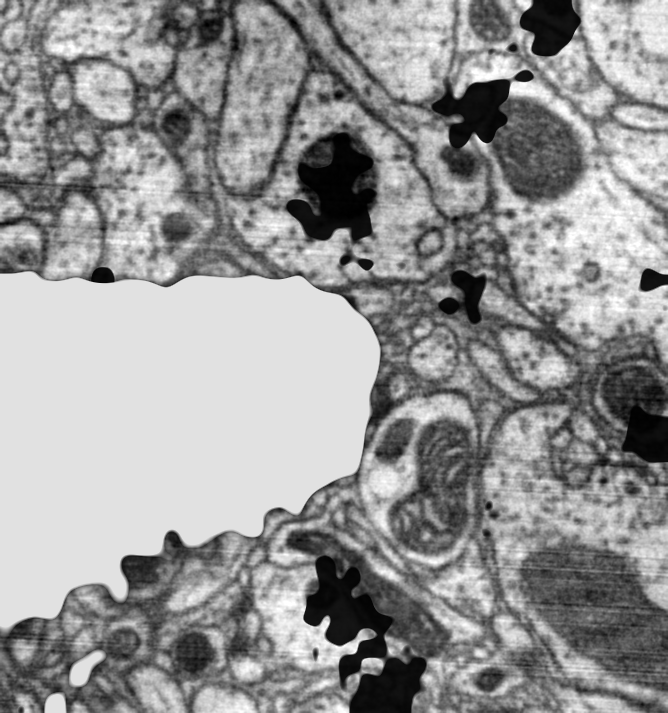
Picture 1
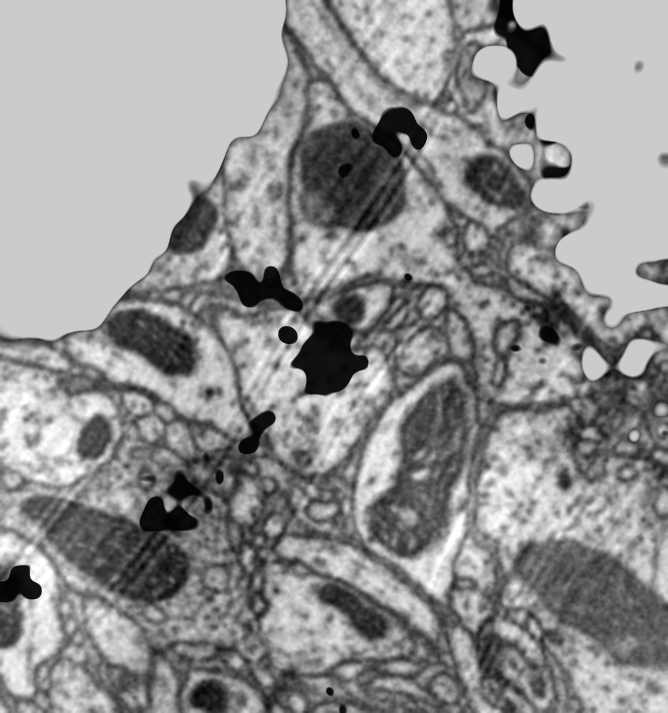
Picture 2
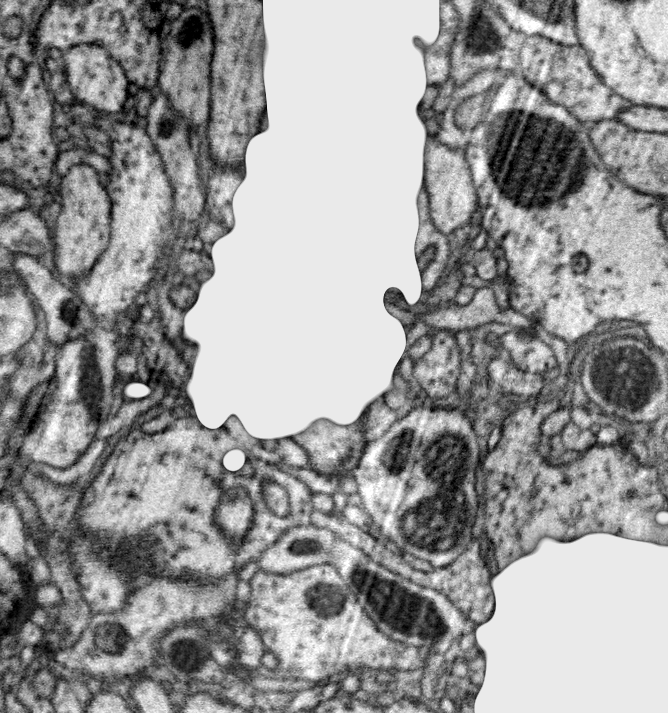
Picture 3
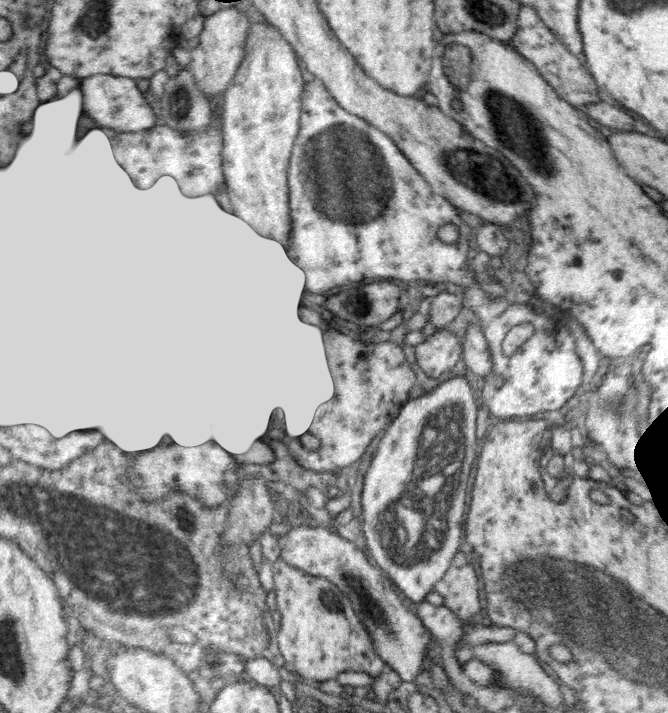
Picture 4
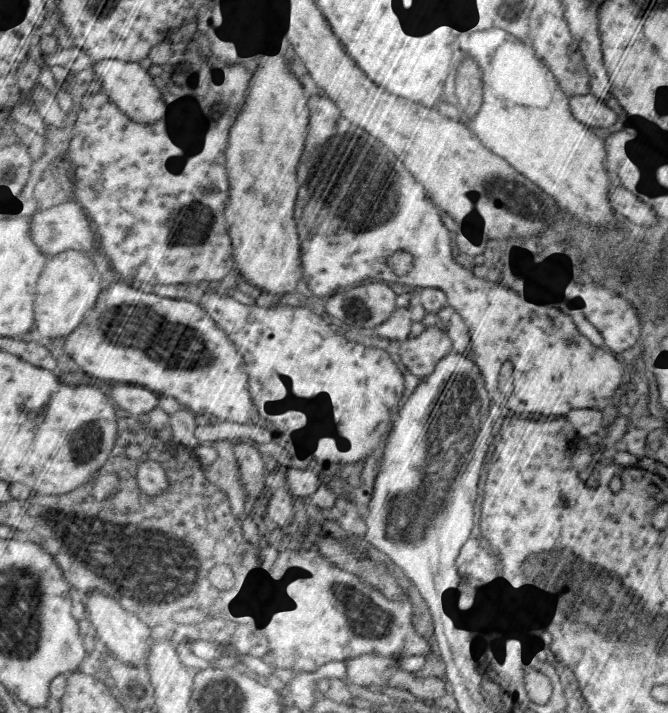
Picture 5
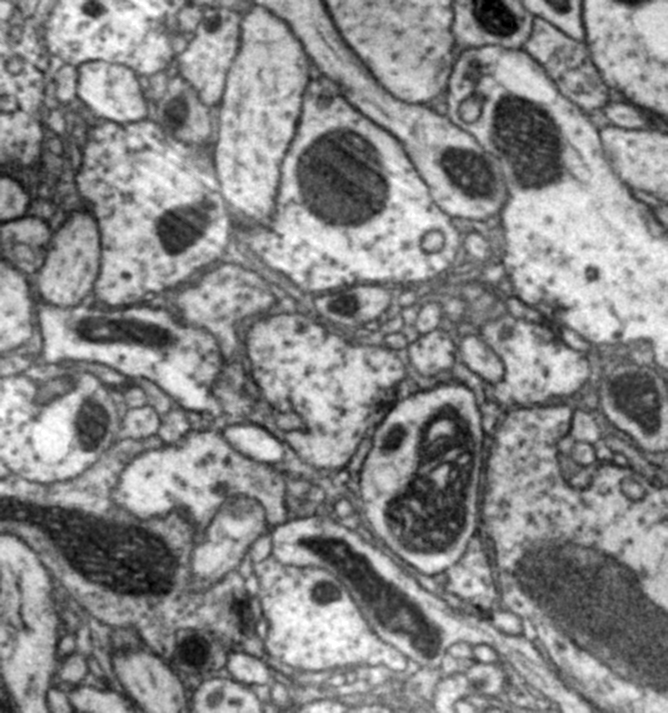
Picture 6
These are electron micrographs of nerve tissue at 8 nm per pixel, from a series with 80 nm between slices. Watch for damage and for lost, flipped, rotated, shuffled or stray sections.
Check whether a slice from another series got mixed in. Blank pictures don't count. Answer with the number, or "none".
none

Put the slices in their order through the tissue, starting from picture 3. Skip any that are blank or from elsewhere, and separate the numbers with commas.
3, 1, 6, 4, 2, 5

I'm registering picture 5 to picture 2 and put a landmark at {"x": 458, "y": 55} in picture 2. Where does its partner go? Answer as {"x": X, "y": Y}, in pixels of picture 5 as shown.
{"x": 456, "y": 58}

